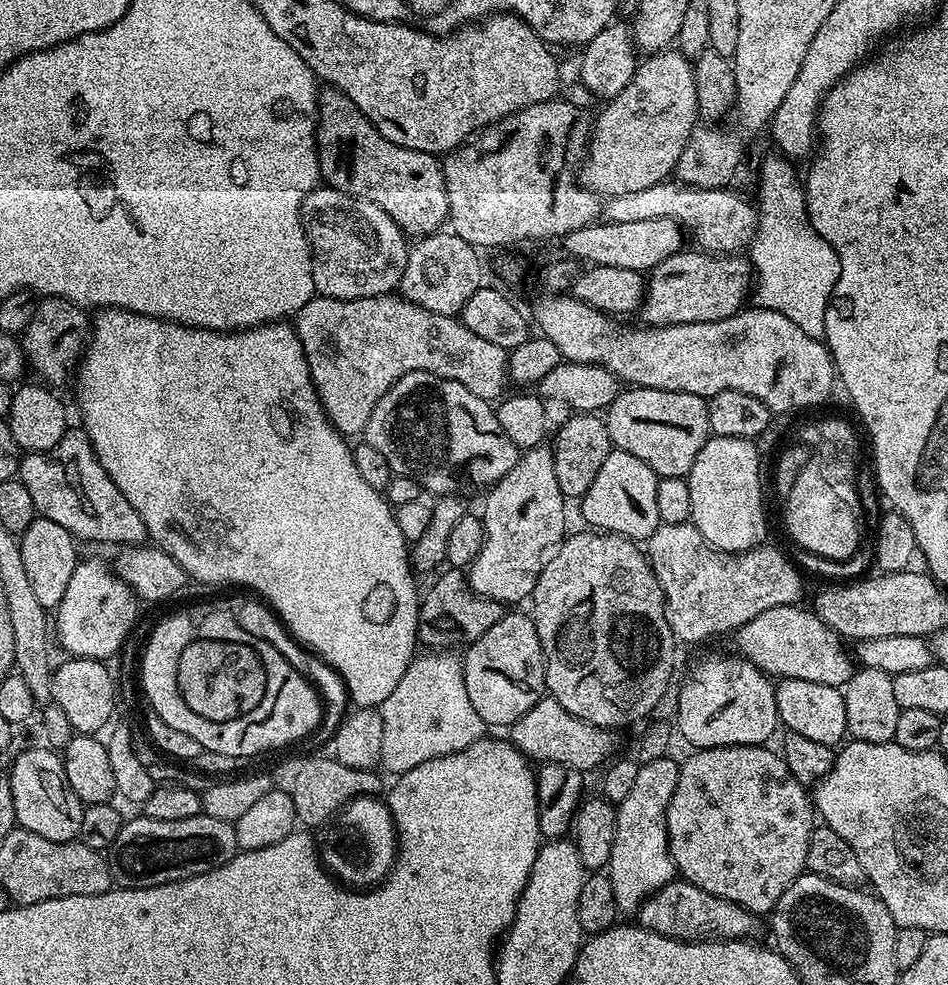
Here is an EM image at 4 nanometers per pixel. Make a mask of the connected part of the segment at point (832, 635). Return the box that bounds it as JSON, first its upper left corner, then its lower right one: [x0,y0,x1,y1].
[735,604,854,689]

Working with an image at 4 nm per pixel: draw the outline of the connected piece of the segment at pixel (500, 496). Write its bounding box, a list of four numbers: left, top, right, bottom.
[466,443,566,606]

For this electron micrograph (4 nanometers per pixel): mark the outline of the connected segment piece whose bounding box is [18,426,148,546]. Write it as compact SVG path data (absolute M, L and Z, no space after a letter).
M76 426L67 432L54 446L45 452L30 452L21 455L18 479L30 498L37 513L50 522L70 530L77 541L97 540L100 544L115 546L140 546L145 543L148 531L134 506L126 502L126 494L114 486L110 474L102 470L98 454L84 433L83 427Z

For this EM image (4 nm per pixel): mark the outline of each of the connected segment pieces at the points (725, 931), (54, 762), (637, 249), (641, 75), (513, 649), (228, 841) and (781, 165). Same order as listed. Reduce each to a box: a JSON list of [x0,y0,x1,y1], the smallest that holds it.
[[638,878,757,940],[6,746,85,842],[562,217,686,274],[578,50,698,198],[462,610,546,726],[106,814,236,888],[748,152,841,339]]

